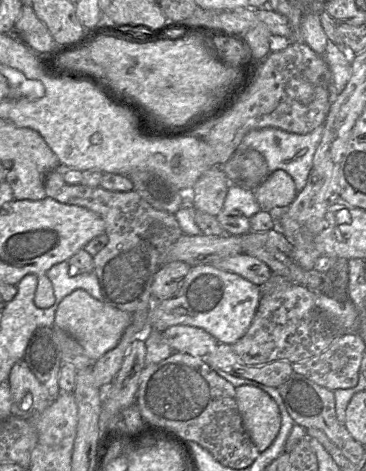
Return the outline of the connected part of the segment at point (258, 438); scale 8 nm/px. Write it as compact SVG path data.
M236 387L236 401L248 435L260 452L276 439L281 428L281 414L277 403L260 388Z

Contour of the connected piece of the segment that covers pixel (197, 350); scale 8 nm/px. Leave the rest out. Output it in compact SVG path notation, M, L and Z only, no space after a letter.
M173 325L163 331L162 336L174 352L194 357L204 357L218 345L218 341L204 329L188 325Z

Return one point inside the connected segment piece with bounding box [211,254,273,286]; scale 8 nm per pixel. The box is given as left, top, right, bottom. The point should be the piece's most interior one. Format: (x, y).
(251, 268)

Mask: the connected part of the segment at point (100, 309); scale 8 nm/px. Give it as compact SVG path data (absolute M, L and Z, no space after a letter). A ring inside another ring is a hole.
M78 289L67 295L59 304L55 314L55 327L75 338L83 347L86 355L97 361L117 346L131 320L131 314L128 312L99 301L85 290Z

